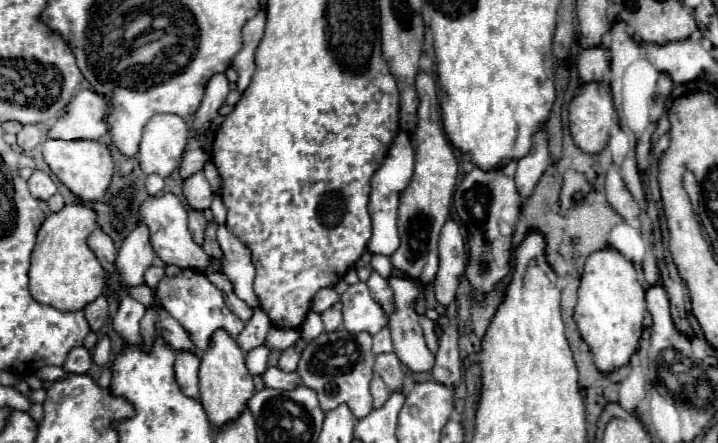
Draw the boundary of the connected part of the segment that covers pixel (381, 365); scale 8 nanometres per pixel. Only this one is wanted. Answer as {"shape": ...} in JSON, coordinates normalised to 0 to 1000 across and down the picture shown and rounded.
{"shape":[[[528,799],[522,808],[522,840],[533,853],[545,885],[558,885],[567,862],[567,840],[550,799]]]}

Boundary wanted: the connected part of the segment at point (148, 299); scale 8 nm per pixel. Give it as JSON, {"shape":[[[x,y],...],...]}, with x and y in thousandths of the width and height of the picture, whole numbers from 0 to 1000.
{"shape":[[[191,646],[188,655],[177,655],[180,659],[180,668],[185,668],[188,677],[194,677],[196,686],[202,686],[205,695],[210,691],[210,682],[213,682],[213,659],[210,659],[210,650],[208,646]]]}

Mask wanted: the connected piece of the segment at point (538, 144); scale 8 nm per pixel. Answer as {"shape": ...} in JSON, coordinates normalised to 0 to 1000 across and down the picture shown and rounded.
{"shape":[[[748,298],[742,312],[740,348],[734,348],[734,357],[726,357],[720,366],[717,415],[720,415],[720,433],[728,451],[734,451],[742,438],[748,411],[753,406],[753,397],[759,393],[765,370],[767,370],[767,361],[765,361],[759,298]]]}

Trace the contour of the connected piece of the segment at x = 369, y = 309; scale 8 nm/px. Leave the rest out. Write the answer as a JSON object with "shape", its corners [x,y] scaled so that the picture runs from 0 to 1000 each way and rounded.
{"shape":[[[497,637],[486,646],[478,668],[478,740],[489,754],[514,749],[525,754],[531,740],[539,736],[539,713],[533,695],[517,673],[514,650],[508,637]]]}

